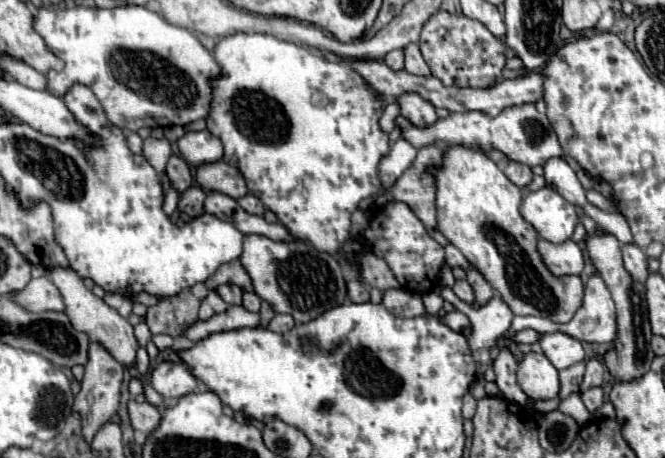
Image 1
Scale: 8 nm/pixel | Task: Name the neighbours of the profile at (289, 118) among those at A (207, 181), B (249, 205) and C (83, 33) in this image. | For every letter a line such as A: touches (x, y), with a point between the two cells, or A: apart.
A: touches (240, 173)
B: touches (259, 199)
C: touches (211, 82)

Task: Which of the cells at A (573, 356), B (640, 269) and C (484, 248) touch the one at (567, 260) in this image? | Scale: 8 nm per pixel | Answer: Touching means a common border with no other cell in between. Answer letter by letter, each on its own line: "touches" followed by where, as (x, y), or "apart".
A: apart
B: apart
C: touches (548, 267)

